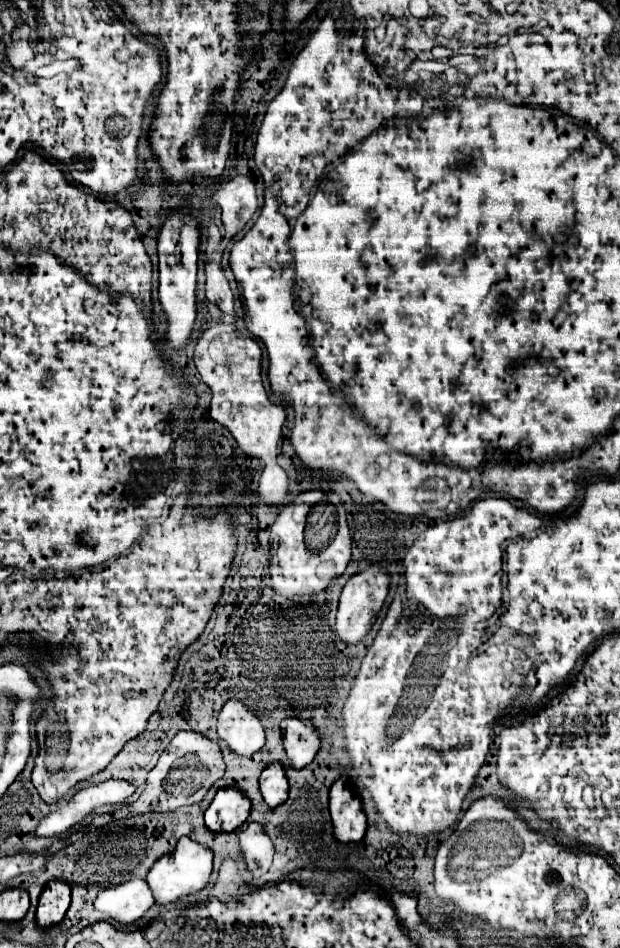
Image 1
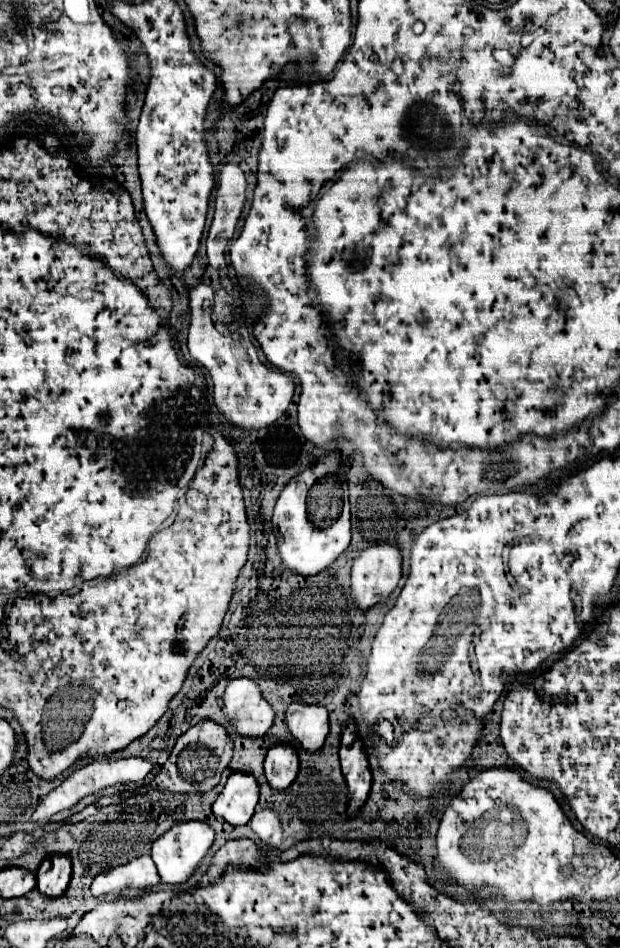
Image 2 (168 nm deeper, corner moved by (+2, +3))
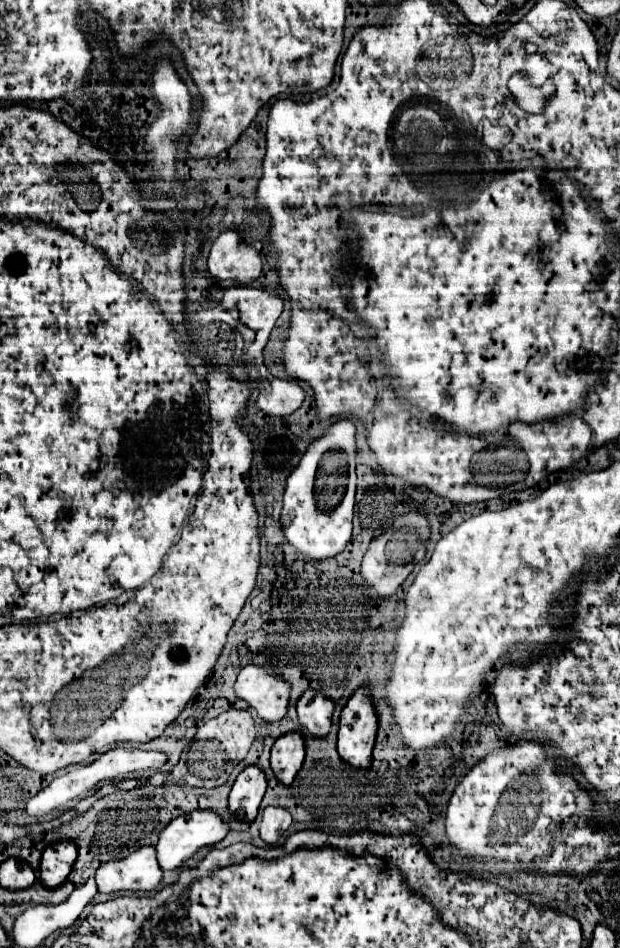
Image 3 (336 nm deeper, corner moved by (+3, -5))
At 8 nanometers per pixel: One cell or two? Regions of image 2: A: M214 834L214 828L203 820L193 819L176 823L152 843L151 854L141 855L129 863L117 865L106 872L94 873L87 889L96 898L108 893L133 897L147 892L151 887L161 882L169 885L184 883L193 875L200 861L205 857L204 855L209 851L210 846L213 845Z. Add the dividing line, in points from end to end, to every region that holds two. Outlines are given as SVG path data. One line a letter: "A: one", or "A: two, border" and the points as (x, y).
A: two, border (151, 854), (150, 857), (161, 881)

